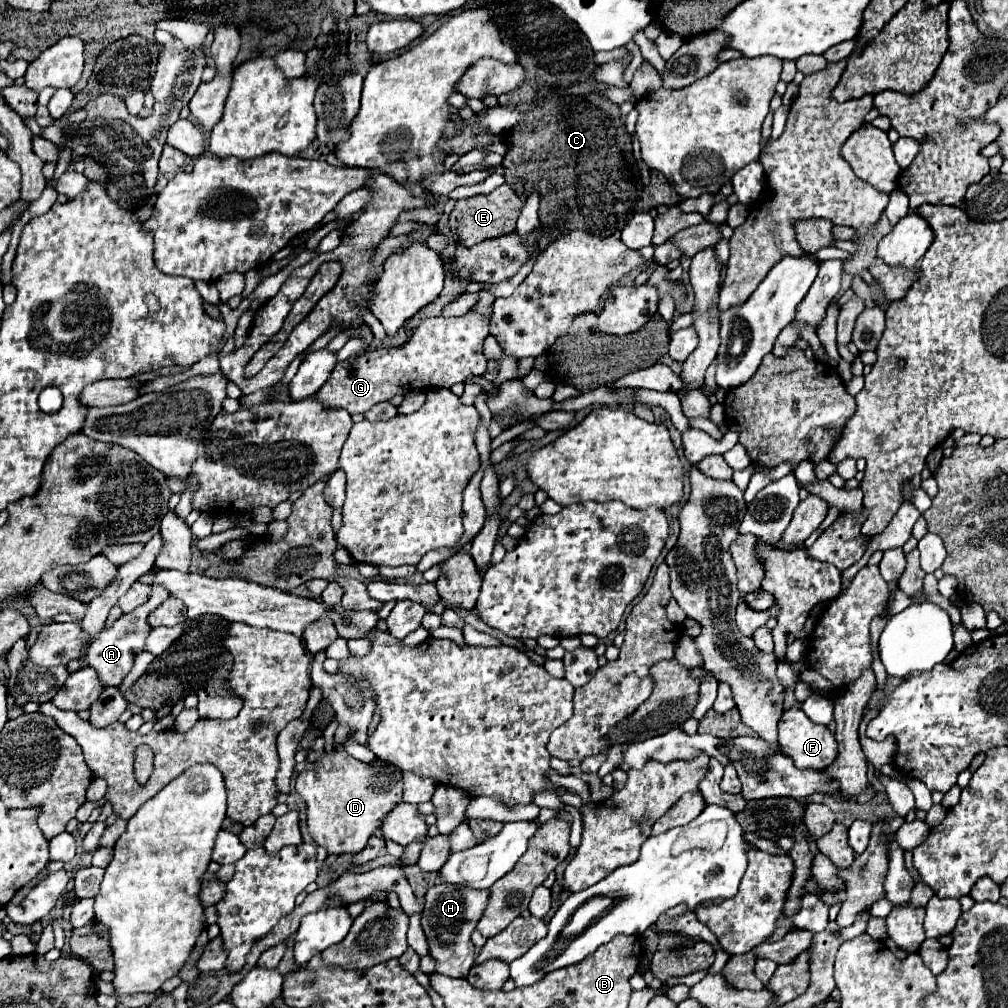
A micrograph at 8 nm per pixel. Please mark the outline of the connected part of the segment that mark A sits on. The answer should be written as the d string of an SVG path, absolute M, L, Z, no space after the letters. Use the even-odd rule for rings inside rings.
M152 584L150 598L148 598L146 604L142 604L140 608L136 608L136 610L132 610L132 612L128 612L128 614L122 614L122 616L112 624L112 628L104 628L104 630L98 634L98 638L90 644L90 648L88 648L88 666L92 666L92 668L98 672L98 676L102 678L102 684L104 684L104 686L118 686L120 680L130 672L132 660L134 660L134 656L136 656L138 652L144 650L144 640L146 640L146 636L148 636L148 632L150 632L150 626L148 626L148 622L146 622L148 614L150 614L158 604L162 604L168 596L170 596L170 592L168 592L164 586Z

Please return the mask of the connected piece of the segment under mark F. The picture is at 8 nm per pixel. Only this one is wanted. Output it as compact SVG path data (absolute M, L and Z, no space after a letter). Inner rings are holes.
M800 708L784 710L778 722L778 744L784 750L784 754L788 754L794 760L796 768L814 768L814 770L828 768L828 764L836 760L836 752L838 752L834 734L826 726L814 724Z

